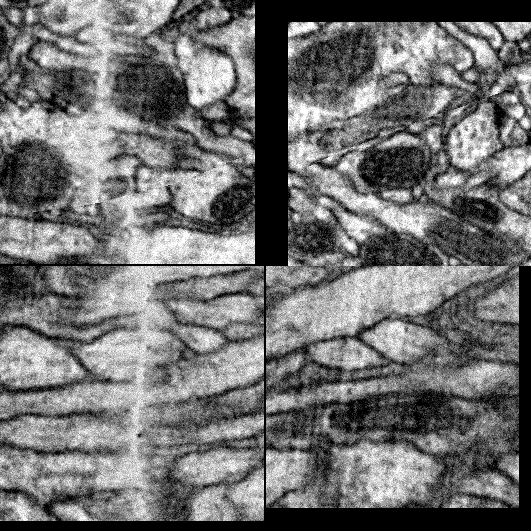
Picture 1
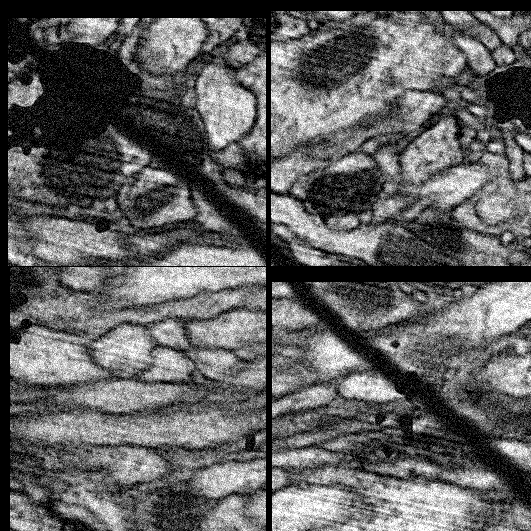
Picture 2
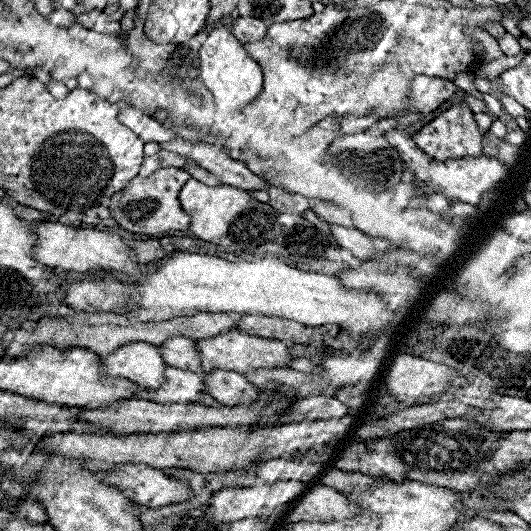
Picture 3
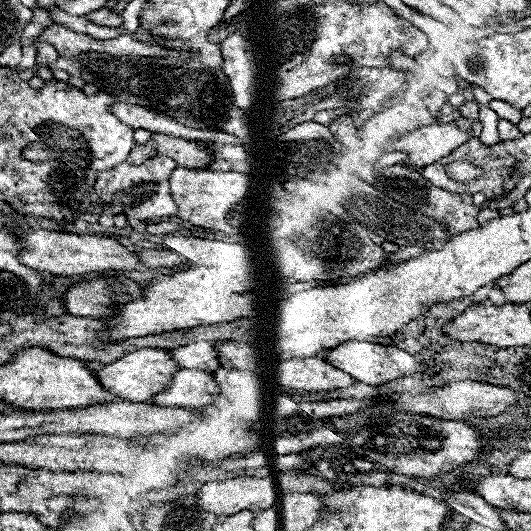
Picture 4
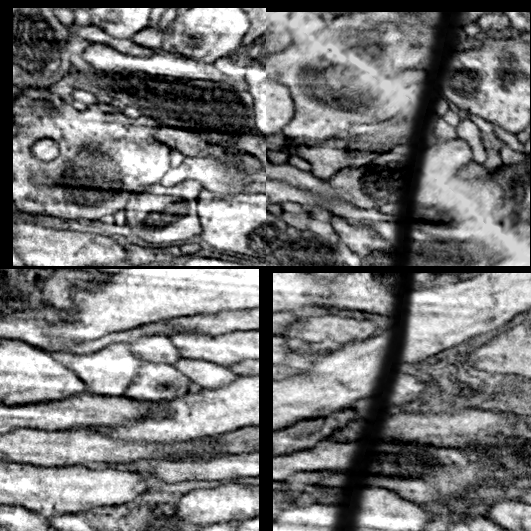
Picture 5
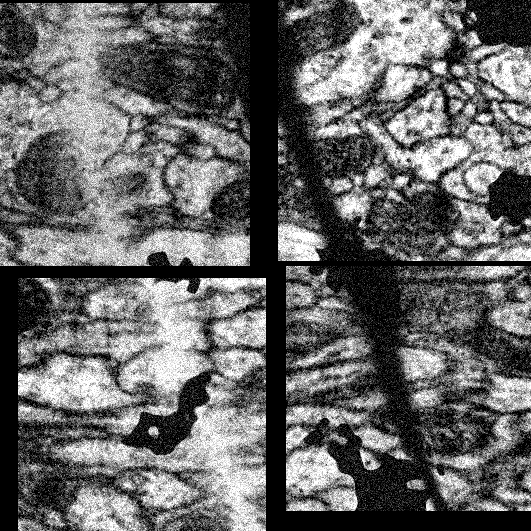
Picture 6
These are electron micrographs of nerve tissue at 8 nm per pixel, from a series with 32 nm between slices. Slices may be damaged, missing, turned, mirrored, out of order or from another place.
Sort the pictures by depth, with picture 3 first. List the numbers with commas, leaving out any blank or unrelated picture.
3, 6, 2, 4, 1, 5

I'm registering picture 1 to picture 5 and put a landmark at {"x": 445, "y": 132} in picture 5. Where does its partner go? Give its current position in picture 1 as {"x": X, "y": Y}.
{"x": 519, "y": 136}

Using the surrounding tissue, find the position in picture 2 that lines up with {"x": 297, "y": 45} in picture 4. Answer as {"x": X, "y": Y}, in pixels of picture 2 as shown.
{"x": 351, "y": 69}

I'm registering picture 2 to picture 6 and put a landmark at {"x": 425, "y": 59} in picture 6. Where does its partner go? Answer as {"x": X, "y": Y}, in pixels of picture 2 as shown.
{"x": 440, "y": 85}

